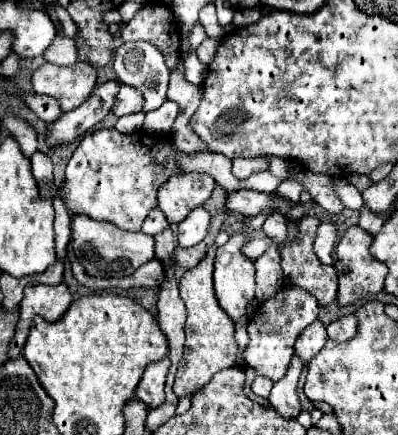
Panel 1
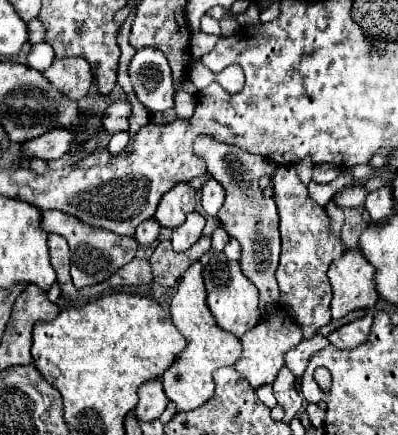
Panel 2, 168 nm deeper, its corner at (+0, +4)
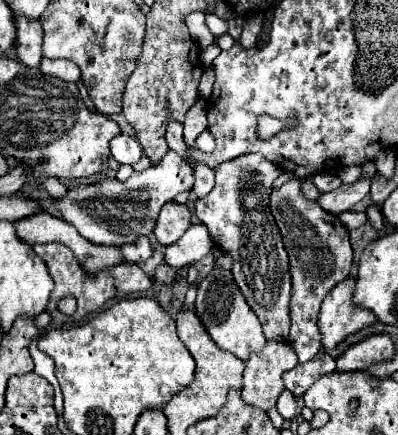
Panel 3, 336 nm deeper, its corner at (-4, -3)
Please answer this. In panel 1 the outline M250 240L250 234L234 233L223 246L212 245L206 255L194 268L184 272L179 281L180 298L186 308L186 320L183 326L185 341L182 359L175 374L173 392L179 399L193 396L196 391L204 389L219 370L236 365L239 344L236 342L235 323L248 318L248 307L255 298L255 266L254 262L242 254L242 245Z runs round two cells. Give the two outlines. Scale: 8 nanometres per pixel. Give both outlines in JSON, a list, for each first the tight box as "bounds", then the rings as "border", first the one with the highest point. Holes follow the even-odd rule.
[{"bounds":[213,233,255,323],"border":[[[234,233],[228,242],[217,247],[214,260],[213,288],[220,309],[224,310],[234,323],[248,318],[248,307],[255,298],[255,266],[254,262],[242,254],[242,245],[250,240],[250,234]]]},{"bounds":[173,246,239,399],"border":[[[217,246],[208,248],[206,255],[194,268],[184,272],[179,281],[180,298],[186,308],[183,326],[185,341],[182,359],[175,374],[173,392],[179,399],[193,396],[204,389],[219,370],[236,365],[239,344],[236,342],[235,323],[220,309],[213,288],[214,260]]]}]

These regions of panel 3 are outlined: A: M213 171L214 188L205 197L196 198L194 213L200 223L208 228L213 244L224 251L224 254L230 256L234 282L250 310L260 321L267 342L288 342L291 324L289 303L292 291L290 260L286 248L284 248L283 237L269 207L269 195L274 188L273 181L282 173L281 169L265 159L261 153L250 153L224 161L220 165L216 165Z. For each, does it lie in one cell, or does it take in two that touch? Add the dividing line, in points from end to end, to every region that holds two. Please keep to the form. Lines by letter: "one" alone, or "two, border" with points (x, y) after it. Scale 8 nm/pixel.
A: one

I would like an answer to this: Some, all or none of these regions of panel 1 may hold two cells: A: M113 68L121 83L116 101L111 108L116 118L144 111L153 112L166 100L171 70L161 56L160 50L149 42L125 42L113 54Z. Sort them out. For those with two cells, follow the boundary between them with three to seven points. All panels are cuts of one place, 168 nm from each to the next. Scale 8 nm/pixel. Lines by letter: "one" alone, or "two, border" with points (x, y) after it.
A: two, border (121, 84), (132, 85), (139, 90), (143, 98), (142, 110)

